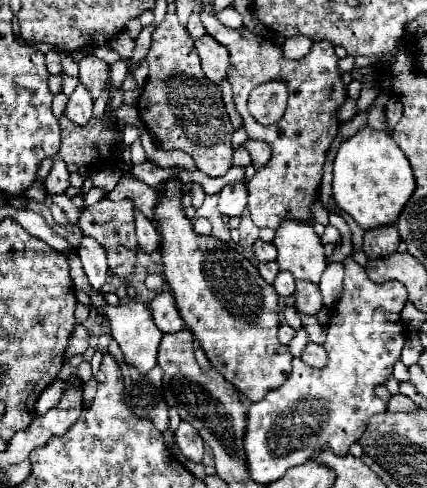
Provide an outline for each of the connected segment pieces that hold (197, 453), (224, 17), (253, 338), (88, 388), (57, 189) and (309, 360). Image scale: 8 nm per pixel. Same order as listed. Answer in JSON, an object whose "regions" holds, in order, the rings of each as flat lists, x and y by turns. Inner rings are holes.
{"regions":[[[185,420,181,421,177,432,175,432,175,442,177,442,177,448,179,452,187,458,187,460,193,460,193,462,201,462,203,458,203,440,199,436,199,432,189,426,189,422]],[[227,6,225,10,221,10,221,12,217,14,217,18,219,18,227,28,241,28,241,26,243,26,243,18,241,18,241,14,239,14,233,6]],[[169,178,163,182,163,190,157,194,153,222,161,236,163,274,171,286,171,292,175,296,177,310,183,322,193,332,193,336,199,340,211,366,221,370,225,380,229,380,249,402,257,402,265,398,267,392,281,386,291,372,293,356,289,348,277,340,277,328,279,328,279,302,277,300,279,296,273,290,273,286,267,284,259,276,257,268,247,258,237,254,233,248,229,248,219,238,201,236,193,230,193,222,185,216,185,208,181,206,181,198,183,198,181,186,183,182,179,178]],[[91,378,83,384,83,404,91,404,91,400,95,398,98,382,96,378]],[[59,154,53,156,53,168,51,168,49,176,43,180,43,184,49,194,63,194,65,188,69,186,69,170]],[[309,342,307,348,303,350,301,354,301,360,307,364,307,366,313,366,313,368,323,368,327,364,327,352,321,344,313,344]]]}

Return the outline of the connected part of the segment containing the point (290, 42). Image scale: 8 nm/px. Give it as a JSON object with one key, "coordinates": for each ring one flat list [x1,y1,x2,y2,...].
{"coordinates":[[293,36,293,38,287,38,283,44,281,44,281,50,283,50,283,56,289,58,289,60,299,60,303,58,309,48,311,48,311,40,303,38,303,36]]}

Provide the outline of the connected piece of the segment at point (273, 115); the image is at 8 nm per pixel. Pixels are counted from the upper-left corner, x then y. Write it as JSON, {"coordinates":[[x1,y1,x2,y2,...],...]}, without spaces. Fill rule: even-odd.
{"coordinates":[[281,80,263,82,249,94,249,112,261,124,275,124,287,106,289,88]]}

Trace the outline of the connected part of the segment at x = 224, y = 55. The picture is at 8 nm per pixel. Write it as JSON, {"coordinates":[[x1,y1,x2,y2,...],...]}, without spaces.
{"coordinates":[[205,34,203,38,195,40,195,48,201,56,201,66,205,76,215,82,217,86,227,80,227,68,229,68,229,52,225,50,225,46,221,46,215,38,209,38,209,34]]}

